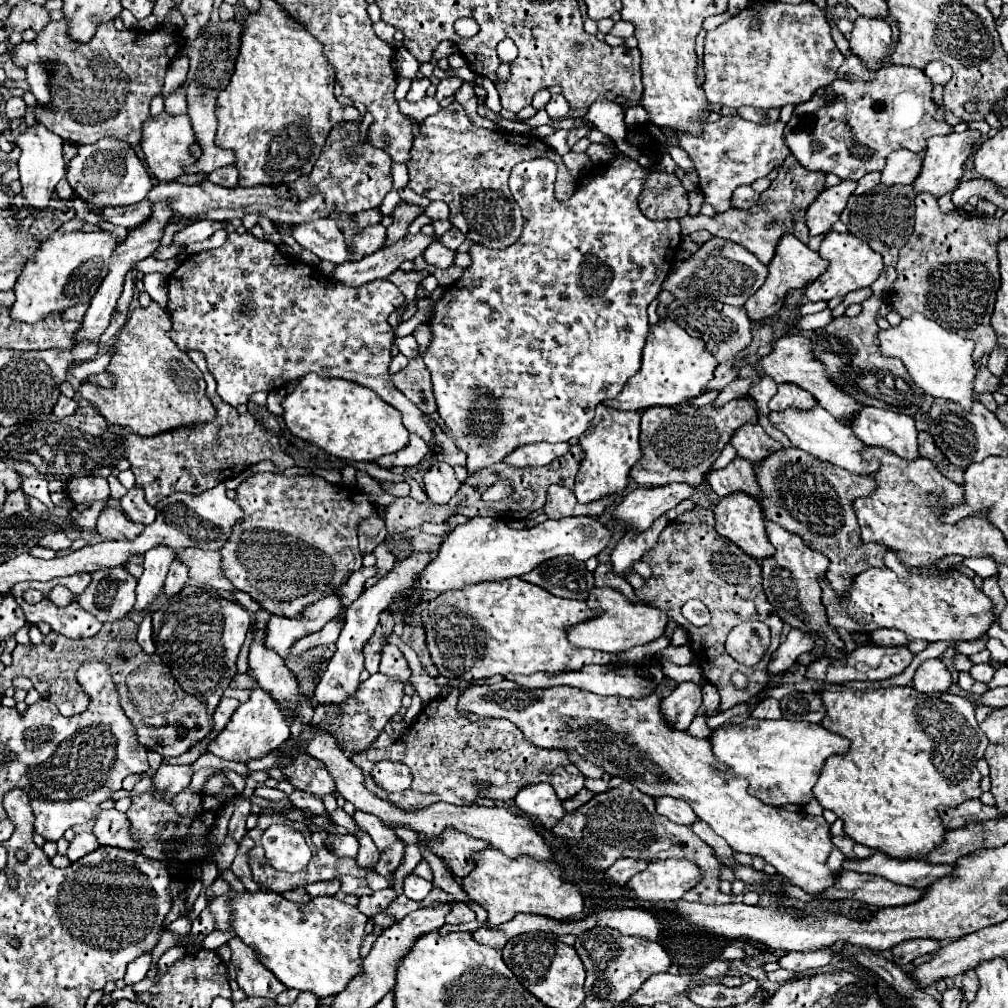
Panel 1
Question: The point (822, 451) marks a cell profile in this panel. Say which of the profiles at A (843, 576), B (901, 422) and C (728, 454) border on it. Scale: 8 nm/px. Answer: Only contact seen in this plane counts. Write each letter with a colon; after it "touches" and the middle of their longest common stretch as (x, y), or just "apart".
A: touches (831, 463)
B: touches (855, 434)
C: apart

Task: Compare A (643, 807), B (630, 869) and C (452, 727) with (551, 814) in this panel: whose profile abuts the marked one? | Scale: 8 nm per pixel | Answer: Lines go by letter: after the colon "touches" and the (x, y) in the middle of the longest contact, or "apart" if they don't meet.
A: touches (559, 821)
B: apart
C: touches (540, 782)

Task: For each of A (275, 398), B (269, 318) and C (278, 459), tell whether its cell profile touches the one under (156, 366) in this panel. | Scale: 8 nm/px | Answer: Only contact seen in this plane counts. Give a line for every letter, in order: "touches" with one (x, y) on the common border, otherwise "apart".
A: apart
B: touches (169, 331)
C: touches (185, 427)

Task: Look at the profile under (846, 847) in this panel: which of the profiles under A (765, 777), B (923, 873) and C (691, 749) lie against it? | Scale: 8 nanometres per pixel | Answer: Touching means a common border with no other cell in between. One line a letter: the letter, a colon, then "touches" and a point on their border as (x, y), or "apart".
A: apart
B: touches (860, 859)
C: touches (830, 836)

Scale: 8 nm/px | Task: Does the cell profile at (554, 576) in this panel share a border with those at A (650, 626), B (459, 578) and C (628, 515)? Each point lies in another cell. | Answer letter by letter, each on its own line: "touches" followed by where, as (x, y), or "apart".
A: touches (589, 594)
B: touches (553, 559)
C: apart

